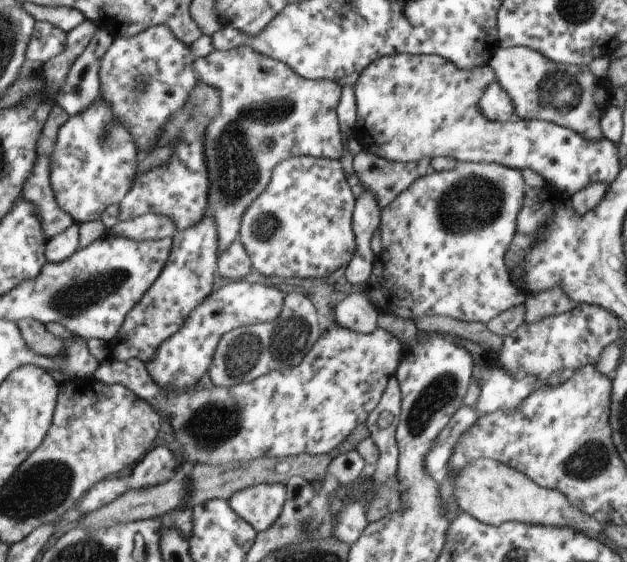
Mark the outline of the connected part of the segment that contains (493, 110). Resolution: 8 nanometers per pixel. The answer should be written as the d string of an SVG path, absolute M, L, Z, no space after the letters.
M497 81L492 82L483 92L479 108L490 121L507 122L516 118L513 99Z

